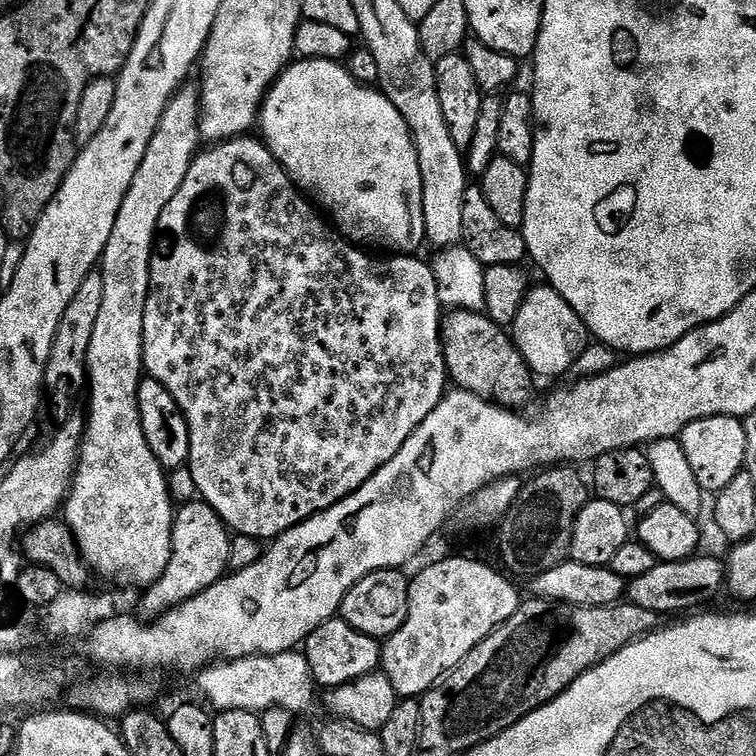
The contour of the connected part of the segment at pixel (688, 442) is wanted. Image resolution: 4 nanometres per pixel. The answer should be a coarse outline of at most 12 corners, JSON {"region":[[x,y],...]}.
{"region":[[741,417],[690,422],[678,439],[698,485],[719,494],[745,471]]}

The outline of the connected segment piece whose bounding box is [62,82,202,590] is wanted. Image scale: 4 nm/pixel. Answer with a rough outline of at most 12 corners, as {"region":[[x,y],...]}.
{"region":[[175,92],[98,270],[92,405],[62,519],[89,569],[145,590],[171,556],[140,417],[156,227],[201,151]]}

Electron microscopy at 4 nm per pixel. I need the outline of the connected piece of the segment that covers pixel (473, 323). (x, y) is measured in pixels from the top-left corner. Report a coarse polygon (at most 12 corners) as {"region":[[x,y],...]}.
{"region":[[449,311],[451,383],[502,408],[532,400],[534,373],[484,312]]}

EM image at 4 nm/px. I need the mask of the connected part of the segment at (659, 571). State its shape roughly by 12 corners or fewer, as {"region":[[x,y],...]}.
{"region":[[712,556],[657,562],[627,581],[642,610],[684,612],[722,592]]}

